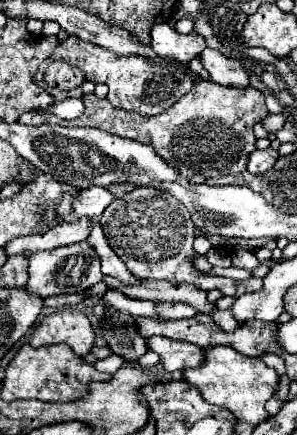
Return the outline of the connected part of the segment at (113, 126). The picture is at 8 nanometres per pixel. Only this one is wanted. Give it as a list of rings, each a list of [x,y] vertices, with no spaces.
[[[199,81],[189,93],[185,93],[175,105],[165,113],[155,117],[143,117],[137,113],[113,109],[107,99],[97,99],[95,95],[83,95],[85,113],[75,121],[59,119],[53,113],[23,113],[19,123],[25,125],[63,125],[63,127],[95,127],[111,135],[135,139],[147,143],[163,157],[169,165],[175,165],[183,177],[201,173],[203,177],[221,177],[229,173],[241,173],[247,169],[247,159],[255,151],[253,125],[265,119],[267,107],[265,97],[253,89],[227,89],[213,81]]]

